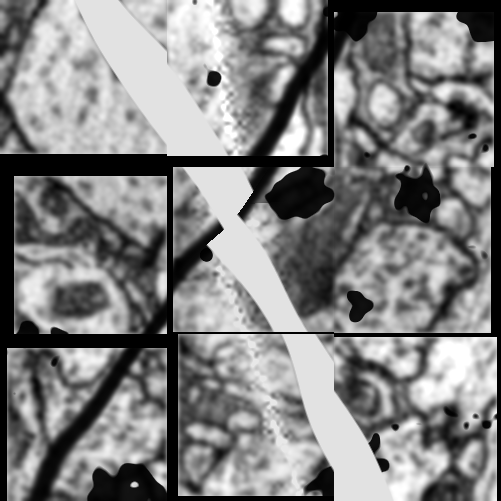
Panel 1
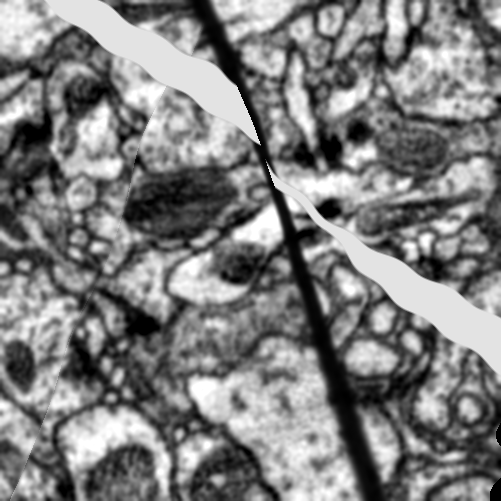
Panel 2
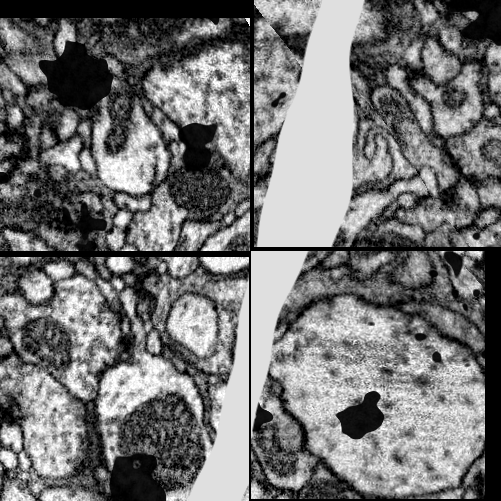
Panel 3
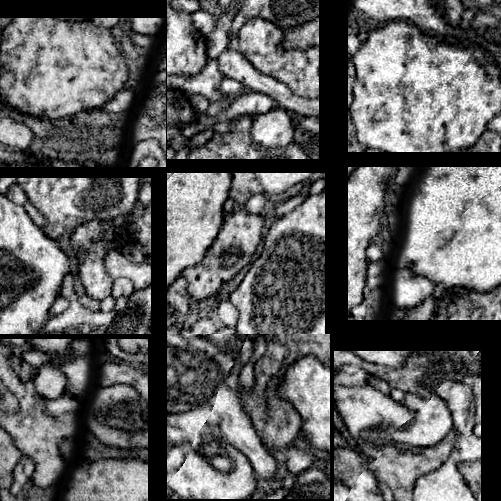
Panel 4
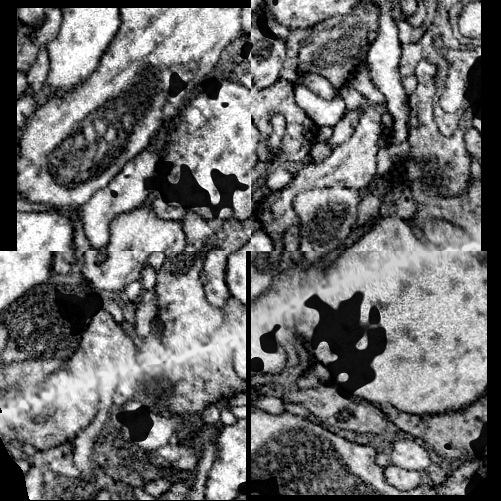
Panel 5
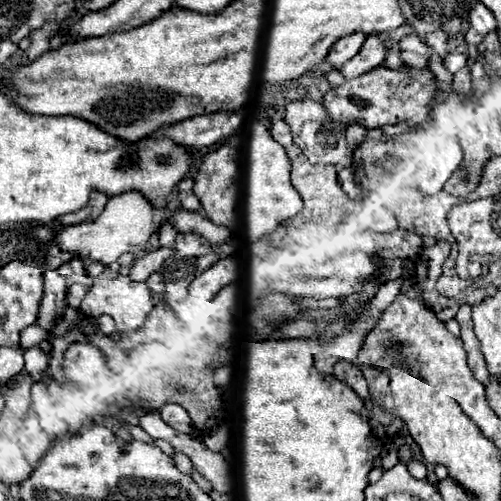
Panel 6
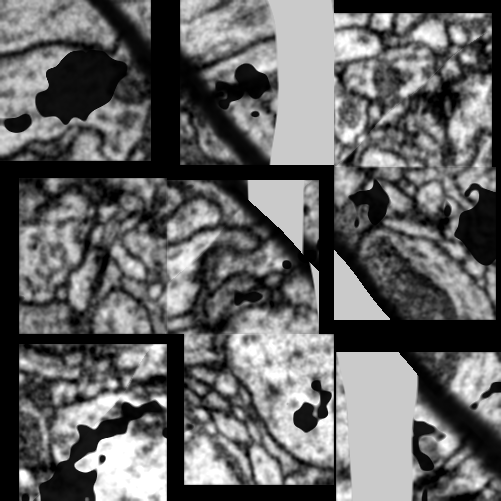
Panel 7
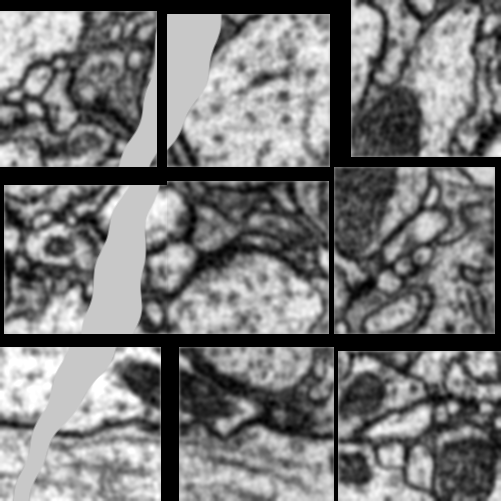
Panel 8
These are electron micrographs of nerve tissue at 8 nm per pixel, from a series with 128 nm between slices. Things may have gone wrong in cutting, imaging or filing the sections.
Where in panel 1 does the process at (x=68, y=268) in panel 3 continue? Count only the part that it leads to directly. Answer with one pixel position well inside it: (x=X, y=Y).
(x=160, y=476)

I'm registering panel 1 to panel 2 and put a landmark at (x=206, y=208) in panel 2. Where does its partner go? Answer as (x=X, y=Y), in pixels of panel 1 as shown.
(x=313, y=240)

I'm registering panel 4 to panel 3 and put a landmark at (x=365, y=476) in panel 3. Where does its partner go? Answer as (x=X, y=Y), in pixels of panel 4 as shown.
(x=486, y=271)

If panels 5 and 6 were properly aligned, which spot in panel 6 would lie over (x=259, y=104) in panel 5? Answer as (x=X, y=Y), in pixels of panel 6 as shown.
(x=305, y=172)

